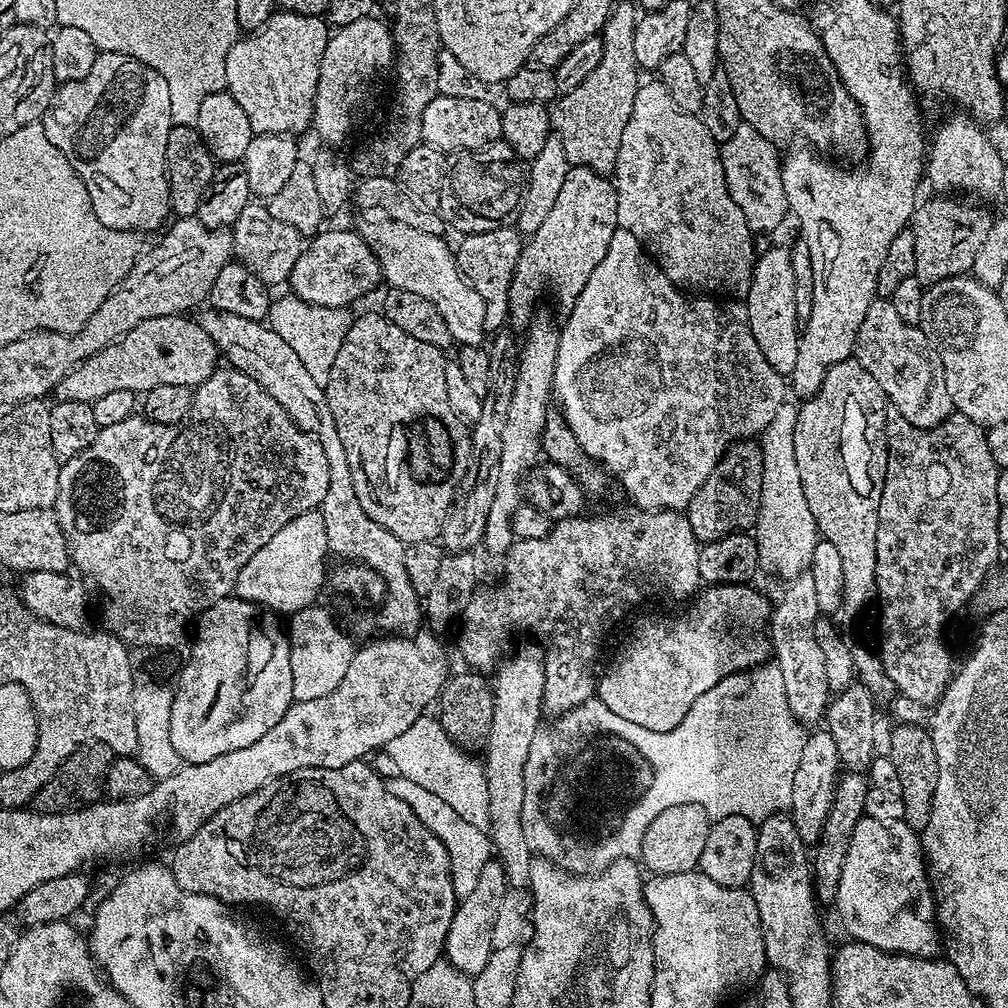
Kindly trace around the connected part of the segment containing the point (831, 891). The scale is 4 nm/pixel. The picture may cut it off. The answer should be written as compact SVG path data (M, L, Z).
M848 770L836 781L832 795L832 805L824 819L819 837L810 852L810 875L814 895L821 905L831 905L836 899L838 878L842 876L842 862L846 860L846 850L850 844L850 834L864 815L866 790L870 786L869 777L860 770Z

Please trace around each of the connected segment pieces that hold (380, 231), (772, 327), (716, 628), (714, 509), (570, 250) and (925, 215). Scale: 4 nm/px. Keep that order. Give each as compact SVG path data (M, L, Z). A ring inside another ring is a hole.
M380 218L377 224L363 229L362 235L380 259L380 274L388 288L411 290L414 294L422 294L422 298L430 298L430 302L438 306L442 318L446 318L446 326L450 326L450 334L457 345L480 346L485 343L484 303L478 290L471 288L461 276L453 249L448 249L447 239L387 218Z
M770 246L755 257L746 303L750 330L754 334L754 342L758 342L758 350L766 354L766 362L770 362L770 366L774 366L780 376L791 377L794 361L798 359L798 342L802 328L796 323L794 314L794 268L787 247Z
M713 584L705 587L688 606L677 616L652 616L649 620L637 622L624 649L613 658L606 672L599 675L596 691L599 703L628 722L646 726L646 730L666 732L678 726L682 718L686 718L690 706L694 706L694 702L698 702L698 698L722 678L757 667L769 659L770 648L765 632L770 620L770 600L768 604L767 598L755 592L752 586Z
M755 439L738 440L725 450L722 459L714 466L710 478L698 486L698 492L688 504L686 515L690 530L694 530L696 539L701 542L726 538L726 534L748 532L760 513L760 495L762 494L762 450Z
M569 167L566 182L562 182L562 190L558 190L558 199L550 214L542 226L527 237L516 259L508 295L509 317L527 325L537 307L540 291L548 287L556 288L556 300L564 310L575 306L586 282L590 282L590 274L594 274L594 266L606 258L610 238L614 238L619 227L615 183L592 168Z
M942 194L924 202L921 201L910 221L910 231L914 234L914 266L921 284L927 286L971 273L978 249L990 234L993 213L984 208L960 202L957 197Z

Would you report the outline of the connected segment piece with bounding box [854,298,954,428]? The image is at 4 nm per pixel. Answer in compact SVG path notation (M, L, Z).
M891 299L873 300L870 310L858 326L854 358L882 386L889 404L898 406L902 418L919 428L936 428L953 415L950 390L946 390L946 374L931 339L923 328L902 322Z

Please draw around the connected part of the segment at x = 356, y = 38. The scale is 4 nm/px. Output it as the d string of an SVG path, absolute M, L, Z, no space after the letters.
M369 18L350 22L350 26L336 28L329 35L328 45L322 54L322 66L318 74L316 103L311 127L325 140L328 146L337 146L348 136L352 128L352 115L368 88L368 83L383 68L391 69L398 49L392 40L392 30L380 18Z

